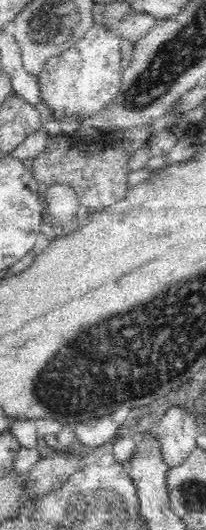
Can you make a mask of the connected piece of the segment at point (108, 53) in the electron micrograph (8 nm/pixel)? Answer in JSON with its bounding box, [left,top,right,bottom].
[37,22,120,118]

